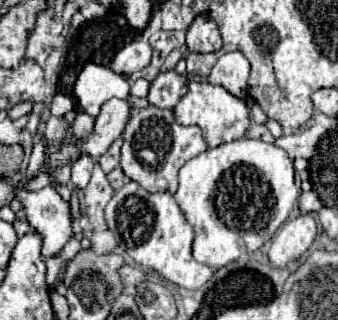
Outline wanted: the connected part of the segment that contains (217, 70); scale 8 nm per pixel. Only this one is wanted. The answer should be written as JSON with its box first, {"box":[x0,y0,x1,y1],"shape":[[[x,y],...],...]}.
{"box":[209,50,249,98],"shape":[[[239,50],[223,54],[209,74],[211,84],[219,84],[227,88],[231,94],[241,98],[247,96],[247,78],[249,78],[249,60]]]}

